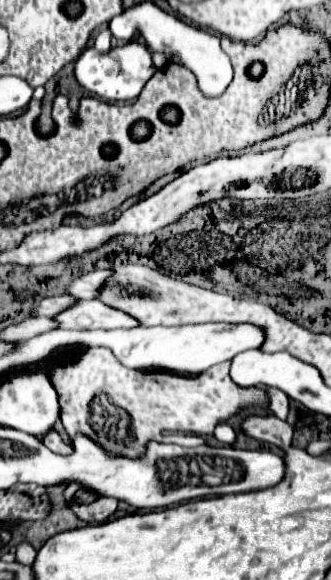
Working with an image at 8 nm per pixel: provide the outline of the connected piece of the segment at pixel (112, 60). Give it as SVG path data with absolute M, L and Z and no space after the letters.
M135 41L123 47L113 47L109 53L97 53L93 47L85 49L75 63L75 79L79 81L79 85L85 85L87 91L111 103L135 101L137 95L143 91L145 83L153 77L153 73L155 71L147 47Z

